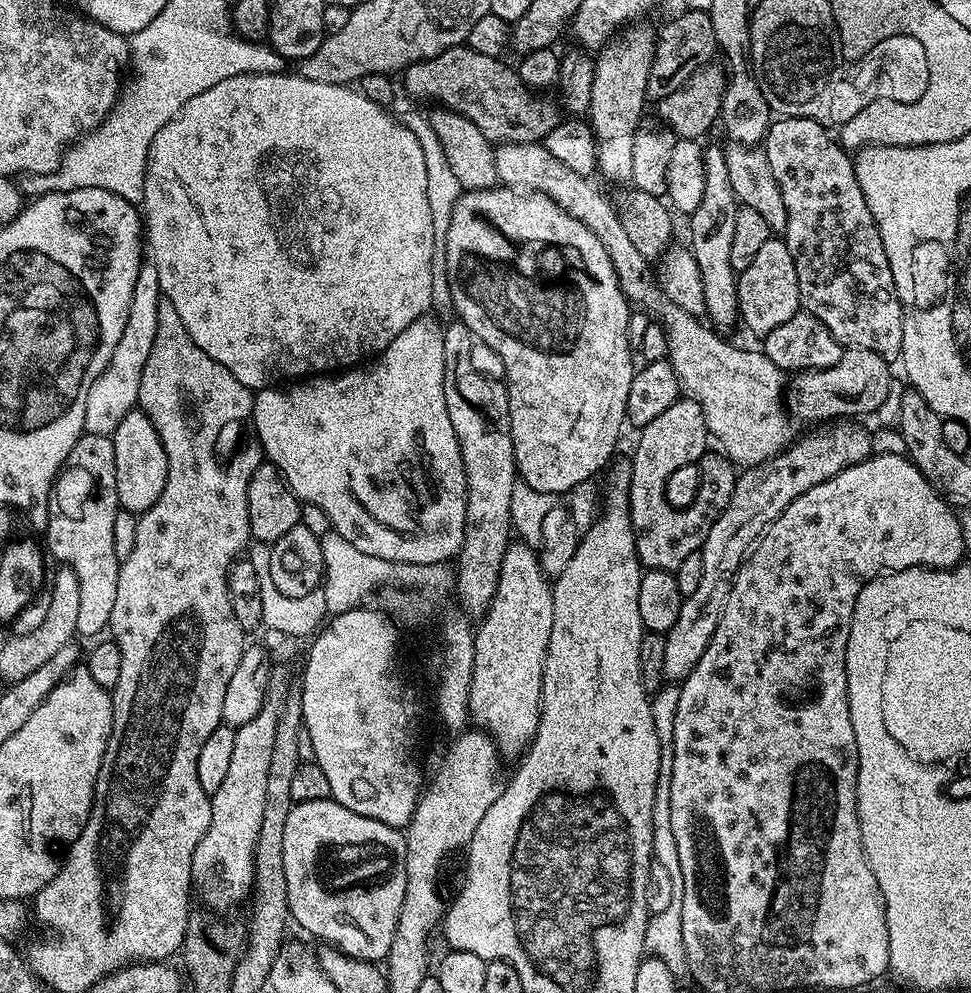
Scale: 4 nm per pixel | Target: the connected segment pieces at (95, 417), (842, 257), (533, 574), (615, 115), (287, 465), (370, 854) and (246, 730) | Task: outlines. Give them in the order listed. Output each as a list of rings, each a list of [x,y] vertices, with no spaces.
[[[151,262],[141,263],[138,282],[134,282],[134,298],[130,298],[126,330],[122,330],[122,338],[118,338],[118,346],[114,346],[110,362],[106,362],[102,374],[94,378],[90,391],[86,393],[85,433],[112,437],[114,430],[118,430],[118,422],[122,422],[122,418],[126,418],[126,414],[130,414],[137,407],[142,370],[146,366],[146,358],[150,358],[154,334],[158,332],[158,306],[161,299],[158,270]]]
[[[805,116],[776,118],[769,123],[768,133],[762,141],[774,182],[778,182],[782,202],[786,202],[786,230],[782,239],[796,260],[800,306],[818,318],[818,322],[822,322],[822,326],[826,326],[826,330],[830,330],[830,334],[834,334],[845,348],[874,350],[874,354],[886,361],[899,361],[902,357],[904,311],[894,286],[894,274],[890,274],[890,262],[878,226],[860,189],[853,157],[824,126],[821,121]]]
[[[523,542],[509,543],[498,574],[498,590],[494,590],[488,613],[479,624],[474,632],[474,670],[470,678],[468,714],[479,731],[487,732],[492,737],[501,757],[519,757],[528,751],[540,725],[544,663],[548,657],[550,630],[554,626],[552,584],[540,566],[537,549]]]
[[[635,24],[623,29],[621,40],[616,38],[605,44],[594,60],[594,86],[590,90],[587,115],[595,136],[596,172],[608,180],[631,181],[634,134],[642,126],[640,119],[648,100],[648,72],[652,69],[652,54],[656,50],[654,28],[648,24]]]
[[[425,314],[414,318],[414,322],[410,322],[410,326],[406,326],[406,330],[402,330],[402,334],[398,334],[398,338],[394,338],[394,342],[390,342],[390,346],[386,346],[386,350],[367,365],[368,369],[353,366],[339,374],[321,374],[287,386],[262,388],[255,393],[250,424],[267,463],[273,464],[284,475],[290,490],[301,502],[322,506],[322,510],[326,510],[326,518],[330,518],[332,531],[342,534],[342,538],[346,538],[346,542],[350,542],[362,554],[403,564],[442,564],[460,555],[466,530],[466,470],[462,466],[458,434],[454,434],[450,414],[446,414],[443,341],[444,324],[436,316]]]
[[[331,798],[302,802],[301,804],[293,803],[290,818],[286,818],[286,831],[282,837],[282,862],[286,866],[288,910],[295,923],[297,920],[310,935],[324,940],[320,942],[354,957],[355,960],[380,962],[387,957],[394,938],[394,930],[398,926],[398,918],[402,910],[402,898],[406,894],[406,842],[404,841],[404,832],[401,829],[391,828],[374,818],[366,818],[362,814],[354,814],[354,810],[342,806],[338,801]]]
[[[280,666],[273,667],[268,684],[268,697],[250,722],[236,728],[234,751],[230,767],[222,786],[211,793],[212,813],[210,826],[194,850],[192,882],[195,895],[205,904],[205,909],[224,914],[239,900],[247,901],[254,886],[256,843],[262,830],[262,809],[266,807],[266,778],[270,775],[270,757],[274,751],[274,734],[278,734],[278,713],[290,691],[288,672]]]

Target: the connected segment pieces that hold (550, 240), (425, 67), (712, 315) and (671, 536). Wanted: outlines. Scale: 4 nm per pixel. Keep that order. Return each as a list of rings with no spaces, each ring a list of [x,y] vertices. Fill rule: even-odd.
[[[497,186],[495,188],[483,188],[477,192],[470,192],[467,190],[461,191],[460,197],[457,198],[456,205],[453,208],[453,213],[450,215],[450,228],[446,233],[446,246],[443,248],[443,254],[446,262],[446,274],[449,278],[450,294],[453,295],[453,306],[455,308],[455,315],[471,330],[473,337],[481,345],[484,344],[493,352],[494,355],[500,359],[500,364],[504,367],[502,379],[508,389],[508,401],[510,402],[510,430],[512,431],[512,441],[514,442],[514,454],[516,455],[516,470],[519,479],[523,483],[529,484],[534,490],[539,492],[550,492],[553,494],[563,494],[577,488],[579,484],[589,483],[604,467],[608,464],[608,459],[616,452],[616,443],[620,440],[620,427],[625,427],[626,424],[626,394],[630,394],[630,382],[634,375],[634,363],[632,364],[632,355],[634,349],[628,344],[627,328],[628,318],[630,315],[630,305],[628,299],[624,296],[622,286],[618,282],[618,274],[614,270],[614,262],[610,262],[610,254],[606,250],[606,246],[602,246],[602,238],[598,238],[598,234],[594,234],[582,222],[578,222],[578,218],[574,218],[564,209],[558,207],[549,196],[543,196],[541,192],[533,192],[531,195],[525,194],[523,191],[507,186]],[[544,259],[556,259],[556,264],[560,268],[564,268],[556,277],[553,278],[549,284],[544,284],[544,272],[540,267],[544,264]]]
[[[461,46],[438,54],[432,60],[423,60],[403,69],[404,88],[412,96],[436,95],[439,103],[459,116],[465,116],[482,130],[486,139],[500,144],[538,144],[550,134],[562,120],[562,112],[552,100],[532,100],[533,93],[528,85],[520,81],[519,71],[515,67],[507,68],[503,59],[478,54],[473,48]]]
[[[705,147],[703,153],[702,202],[698,202],[698,210],[690,213],[690,220],[692,220],[690,251],[698,262],[698,270],[702,278],[703,315],[710,321],[711,327],[725,330],[724,328],[732,328],[735,324],[741,323],[736,289],[738,273],[734,270],[734,266],[730,266],[730,242],[734,238],[734,218],[738,201],[734,194],[734,186],[730,186],[730,170],[726,170],[724,148]]]
[[[691,398],[676,400],[662,414],[658,414],[654,422],[639,429],[637,436],[640,437],[632,452],[632,468],[627,469],[628,509],[634,530],[636,557],[645,569],[675,572],[686,558],[690,558],[690,554],[699,552],[712,525],[712,520],[699,516],[695,507],[675,508],[666,502],[666,482],[670,474],[682,466],[697,463],[701,459],[699,456],[710,445],[710,433],[702,406]]]

